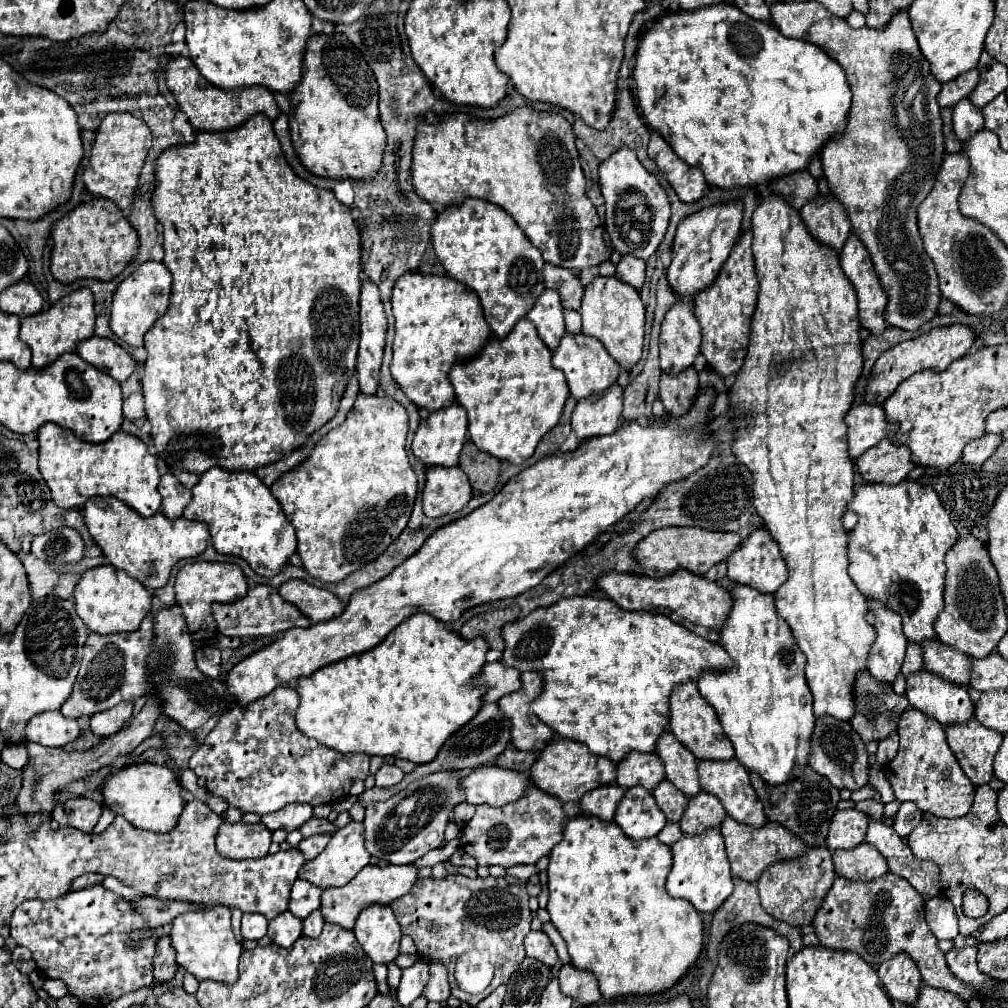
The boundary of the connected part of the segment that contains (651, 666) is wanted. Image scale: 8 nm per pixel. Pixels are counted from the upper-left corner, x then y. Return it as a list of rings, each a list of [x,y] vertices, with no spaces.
[[[585,594],[585,596],[573,596],[573,598],[561,598],[551,606],[545,608],[537,608],[533,610],[529,616],[509,622],[501,628],[501,636],[505,640],[505,650],[503,650],[503,658],[501,662],[509,668],[515,668],[519,672],[523,670],[533,670],[543,674],[543,690],[541,694],[531,702],[531,710],[535,716],[541,718],[541,722],[545,722],[555,734],[559,734],[561,738],[569,738],[575,742],[581,742],[589,748],[589,752],[593,754],[601,754],[607,756],[613,762],[619,762],[627,752],[631,750],[639,750],[639,752],[653,752],[655,750],[655,742],[661,736],[661,732],[667,730],[669,726],[669,694],[671,690],[685,682],[685,680],[697,680],[697,676],[701,674],[701,670],[709,668],[709,670],[727,670],[731,668],[731,660],[729,654],[719,646],[713,644],[709,640],[699,638],[697,634],[685,630],[681,624],[675,624],[673,620],[669,620],[665,614],[653,614],[653,612],[627,612],[621,610],[619,606],[615,606],[609,598],[603,596],[595,596],[595,594]]]

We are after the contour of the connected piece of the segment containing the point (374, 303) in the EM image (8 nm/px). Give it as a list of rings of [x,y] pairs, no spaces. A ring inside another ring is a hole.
[[[365,278],[361,284],[361,344],[357,354],[357,378],[359,388],[365,394],[375,394],[379,384],[379,368],[385,346],[387,320],[383,314],[383,304],[379,298],[379,288],[373,280]]]

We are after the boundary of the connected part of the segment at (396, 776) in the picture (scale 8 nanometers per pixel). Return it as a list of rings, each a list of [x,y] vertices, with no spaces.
[[[383,764],[375,774],[375,786],[379,788],[395,786],[401,782],[401,778],[403,778],[403,772],[395,764]]]

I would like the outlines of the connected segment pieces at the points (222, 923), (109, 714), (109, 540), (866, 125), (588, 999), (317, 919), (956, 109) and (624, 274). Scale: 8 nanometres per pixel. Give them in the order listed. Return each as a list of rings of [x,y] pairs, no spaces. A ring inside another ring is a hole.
[[[211,904],[179,914],[171,922],[171,940],[177,950],[177,964],[191,972],[197,980],[219,980],[227,984],[237,980],[241,944],[231,932],[231,910],[227,906]]]
[[[117,704],[117,708],[97,712],[91,718],[91,732],[101,738],[113,736],[131,720],[131,714],[133,714],[133,704]]]
[[[115,496],[89,498],[83,506],[83,518],[91,538],[103,550],[109,564],[125,570],[131,578],[139,580],[149,590],[163,588],[167,584],[173,564],[181,558],[199,556],[209,540],[209,530],[205,522],[187,520],[183,516],[171,520],[163,512],[143,518]]]
[[[773,2],[769,10],[773,24],[785,36],[801,38],[805,42],[821,46],[845,70],[849,88],[853,92],[847,126],[839,136],[833,136],[821,148],[819,158],[829,188],[845,204],[851,226],[861,242],[867,246],[875,264],[875,272],[889,298],[885,308],[885,322],[903,330],[917,330],[937,314],[941,298],[935,266],[925,254],[917,230],[917,206],[933,188],[933,180],[937,176],[937,168],[941,168],[941,156],[945,154],[945,146],[941,134],[943,122],[937,104],[937,92],[941,90],[941,84],[931,74],[929,62],[919,50],[917,38],[911,30],[909,14],[907,10],[901,10],[891,16],[885,28],[875,30],[869,26],[851,28],[847,20],[829,14],[829,10],[817,2]]]
[[[573,964],[561,966],[559,984],[561,984],[561,992],[571,996],[579,1004],[595,1004],[603,998],[599,992],[595,976],[587,970],[575,968]]]
[[[321,912],[309,914],[309,916],[303,920],[303,936],[317,938],[317,936],[321,934],[321,930],[323,930],[323,924],[325,924],[325,920],[323,920]]]
[[[969,98],[959,100],[953,106],[953,130],[957,134],[957,138],[963,142],[967,140],[973,132],[983,128],[983,116],[981,110],[977,106],[973,106],[973,102]]]
[[[621,256],[615,276],[619,280],[631,284],[633,288],[641,290],[643,282],[645,282],[645,262],[637,256]]]

